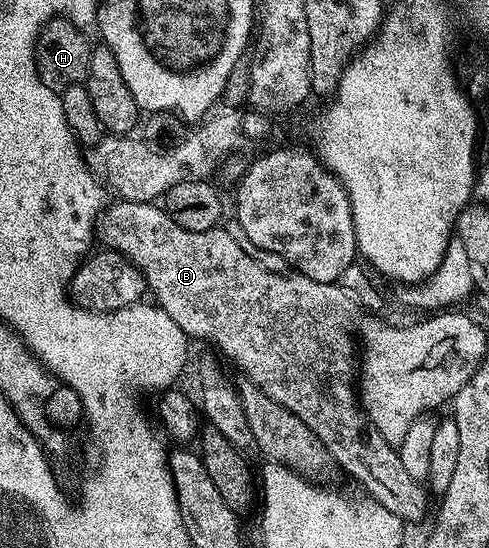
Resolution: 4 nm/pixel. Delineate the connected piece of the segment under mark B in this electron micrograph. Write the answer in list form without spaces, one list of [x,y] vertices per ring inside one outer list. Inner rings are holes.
[[[121,199],[116,202],[110,202],[99,216],[100,242],[102,239],[105,242],[102,244],[106,248],[117,250],[121,255],[128,256],[134,265],[144,273],[145,282],[151,295],[153,291],[152,298],[157,306],[162,307],[167,313],[167,317],[171,317],[171,321],[175,321],[175,325],[179,325],[179,329],[183,329],[185,335],[194,338],[197,336],[214,343],[242,371],[240,373],[242,376],[248,377],[256,387],[263,389],[263,393],[267,393],[267,397],[271,397],[276,403],[283,405],[283,409],[291,409],[291,413],[295,413],[295,417],[299,417],[299,421],[303,421],[303,425],[307,425],[307,429],[311,429],[311,433],[315,433],[315,437],[319,437],[319,441],[323,441],[330,460],[336,466],[338,463],[351,478],[358,479],[370,491],[366,492],[371,496],[373,502],[383,505],[383,509],[391,509],[391,513],[395,513],[395,517],[405,520],[409,525],[413,525],[416,519],[423,518],[425,510],[429,507],[429,499],[425,496],[426,488],[418,480],[413,479],[411,473],[407,473],[407,469],[403,469],[403,461],[398,448],[382,437],[379,429],[373,427],[361,409],[359,395],[355,390],[355,335],[354,332],[353,335],[349,332],[349,326],[353,323],[353,315],[349,312],[350,292],[337,283],[311,281],[311,277],[300,273],[269,271],[259,260],[249,255],[249,252],[245,251],[234,237],[231,237],[231,233],[224,226],[216,225],[203,232],[192,232],[177,225],[164,206],[158,205],[156,202],[140,203],[130,199]]]

